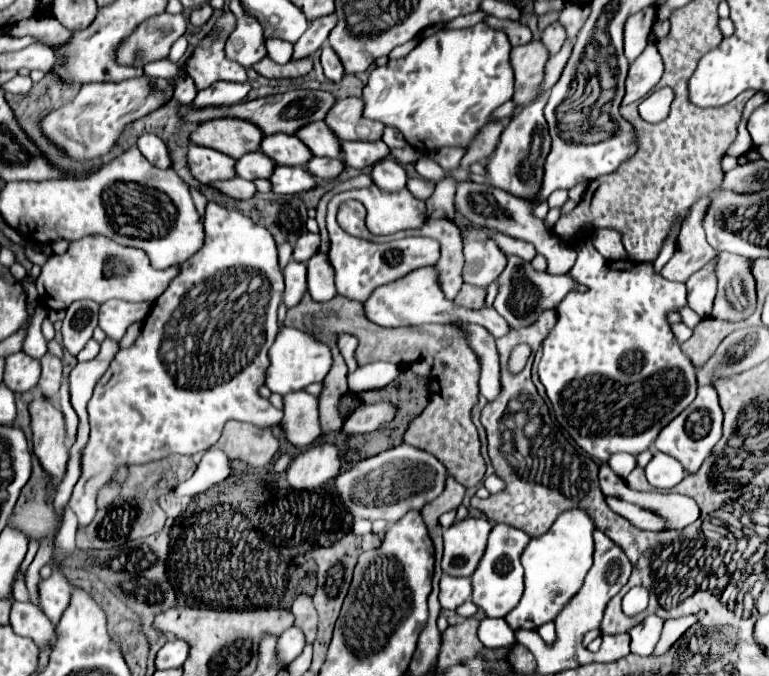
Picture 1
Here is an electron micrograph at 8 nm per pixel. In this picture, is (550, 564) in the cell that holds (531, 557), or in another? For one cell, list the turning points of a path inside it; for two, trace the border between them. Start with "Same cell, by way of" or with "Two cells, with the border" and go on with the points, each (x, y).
Same cell, by way of (543, 559)

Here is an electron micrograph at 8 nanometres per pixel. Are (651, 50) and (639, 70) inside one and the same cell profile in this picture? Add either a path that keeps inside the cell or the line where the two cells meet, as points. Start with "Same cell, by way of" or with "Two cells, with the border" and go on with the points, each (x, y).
Same cell, by way of (648, 60)

